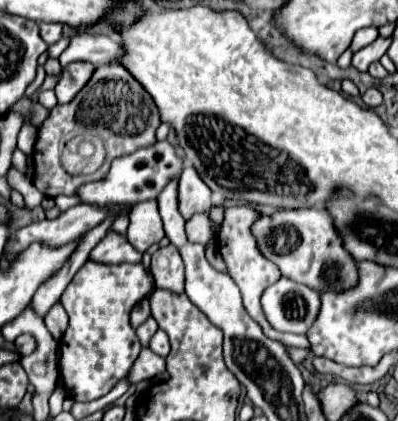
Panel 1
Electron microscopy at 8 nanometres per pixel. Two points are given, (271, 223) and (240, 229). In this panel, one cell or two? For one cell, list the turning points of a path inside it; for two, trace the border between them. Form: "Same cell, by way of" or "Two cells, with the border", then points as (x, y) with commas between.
Two cells, with the border (262, 213), (260, 219), (254, 222), (251, 231), (253, 231), (255, 243), (258, 245), (262, 256), (265, 256), (278, 267), (281, 277)

